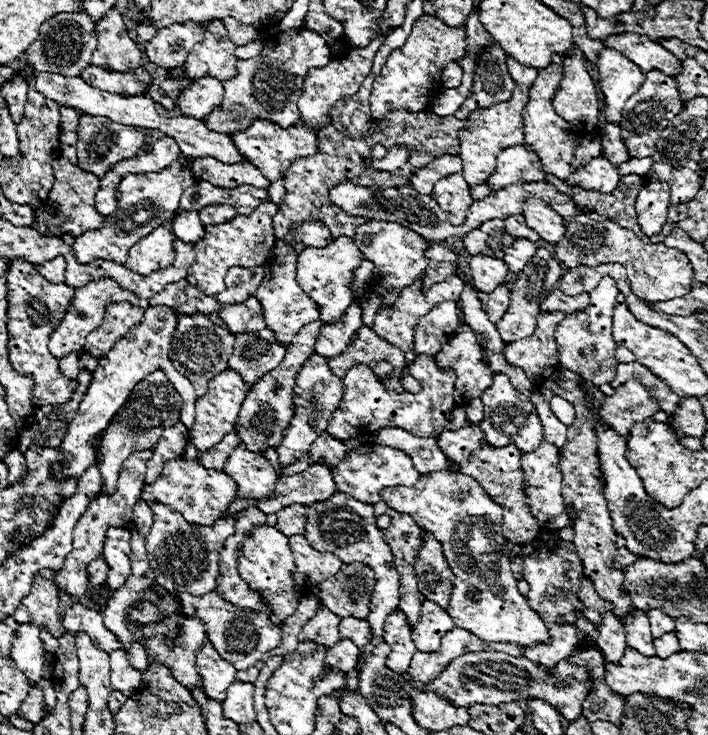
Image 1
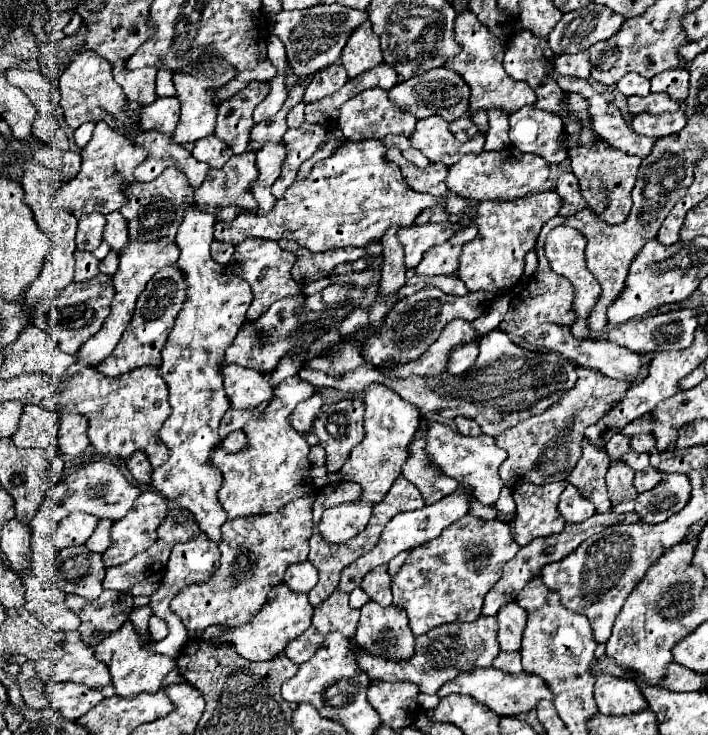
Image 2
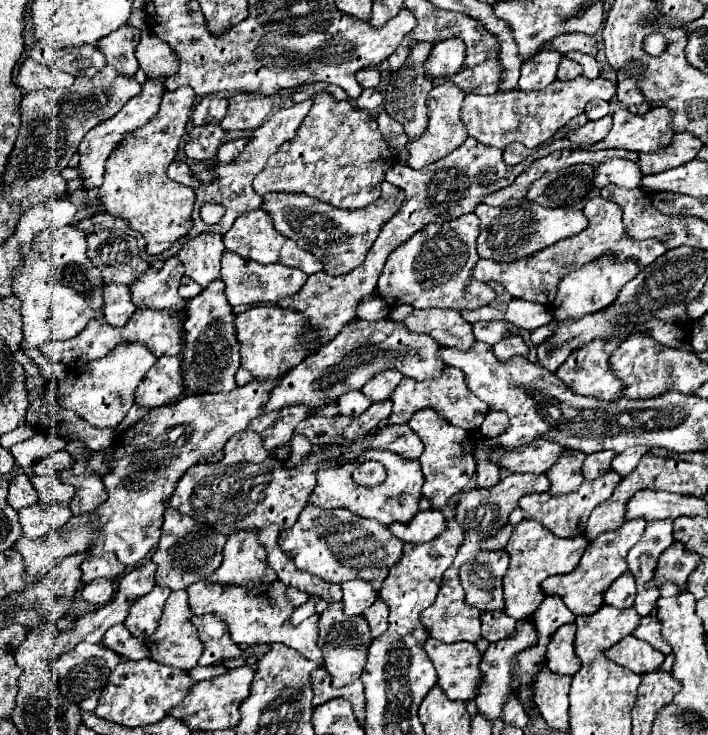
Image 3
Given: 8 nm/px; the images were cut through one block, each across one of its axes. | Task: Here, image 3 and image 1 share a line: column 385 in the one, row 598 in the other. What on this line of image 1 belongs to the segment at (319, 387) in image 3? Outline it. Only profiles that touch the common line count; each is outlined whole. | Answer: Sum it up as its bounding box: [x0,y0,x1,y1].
[320,562,374,620]

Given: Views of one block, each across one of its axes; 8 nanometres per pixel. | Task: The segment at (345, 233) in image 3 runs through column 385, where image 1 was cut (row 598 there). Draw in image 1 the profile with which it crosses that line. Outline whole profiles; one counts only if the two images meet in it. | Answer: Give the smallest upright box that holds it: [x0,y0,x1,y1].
[180,592,282,670]

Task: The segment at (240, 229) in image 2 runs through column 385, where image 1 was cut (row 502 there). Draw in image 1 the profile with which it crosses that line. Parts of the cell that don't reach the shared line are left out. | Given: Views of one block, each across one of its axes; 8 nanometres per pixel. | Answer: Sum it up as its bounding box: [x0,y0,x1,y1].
[140,458,238,526]

